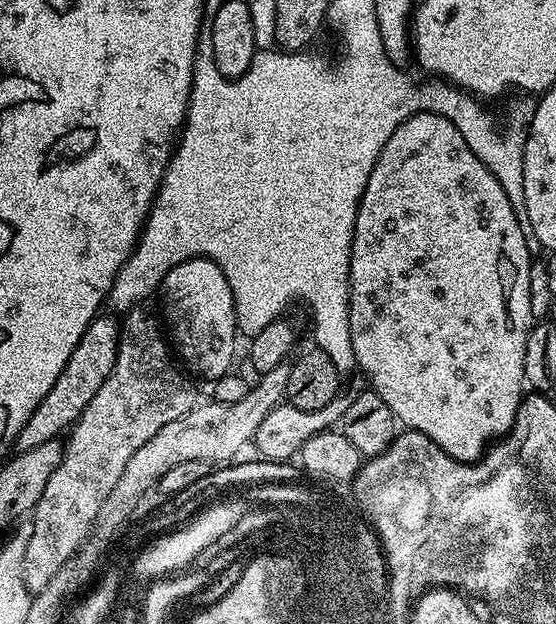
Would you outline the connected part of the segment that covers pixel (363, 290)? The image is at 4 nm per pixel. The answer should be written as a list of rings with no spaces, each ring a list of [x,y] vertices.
[[[418,112],[414,116],[409,116],[394,131],[392,138],[388,138],[384,150],[378,155],[378,160],[372,166],[372,174],[368,178],[368,186],[364,186],[364,194],[360,198],[360,206],[356,214],[354,237],[350,247],[350,329],[352,330],[352,350],[356,354],[356,365],[360,372],[362,368],[363,374],[370,379],[369,387],[383,400],[385,406],[388,406],[388,410],[393,414],[395,421],[407,429],[432,438],[432,442],[436,442],[436,446],[443,448],[453,460],[463,460],[466,464],[473,464],[475,460],[480,460],[486,455],[492,442],[505,436],[514,427],[514,419],[524,399],[522,388],[527,387],[526,375],[524,374],[524,350],[532,327],[530,299],[528,298],[528,278],[530,277],[531,263],[532,254],[524,242],[524,230],[520,230],[520,222],[516,218],[514,208],[508,202],[508,194],[504,194],[504,186],[500,186],[500,182],[496,182],[496,178],[490,173],[488,166],[484,166],[484,162],[480,162],[480,158],[476,158],[476,154],[472,154],[468,142],[464,142],[464,138],[460,134],[460,130],[456,130],[456,126],[452,122],[448,122],[448,118],[444,118],[435,112]]]

